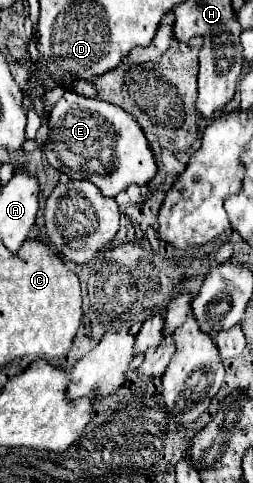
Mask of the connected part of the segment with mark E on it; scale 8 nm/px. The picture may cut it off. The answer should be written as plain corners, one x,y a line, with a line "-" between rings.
66,92
54,104
48,126
50,134
44,154
50,166
70,178
90,180
104,196
114,198
118,192
126,190
128,184
146,186
158,170
148,140
134,116
104,100

